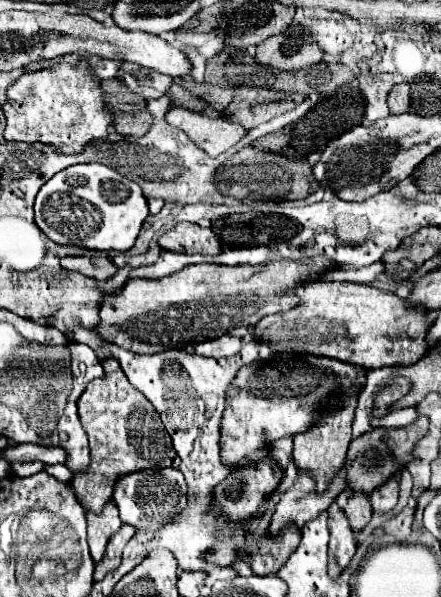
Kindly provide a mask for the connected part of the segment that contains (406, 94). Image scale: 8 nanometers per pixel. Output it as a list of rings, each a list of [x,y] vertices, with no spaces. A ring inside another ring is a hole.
[[[408,82],[398,84],[388,92],[388,108],[392,114],[410,112],[410,106],[412,106],[412,86]]]

